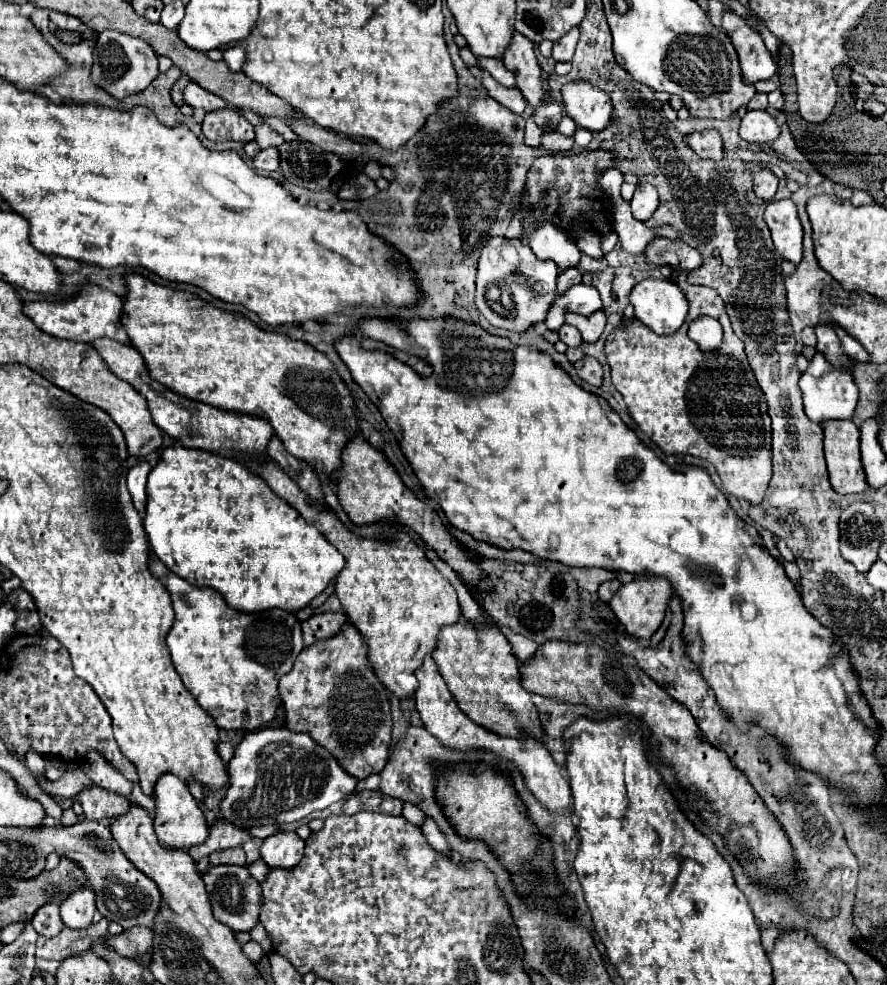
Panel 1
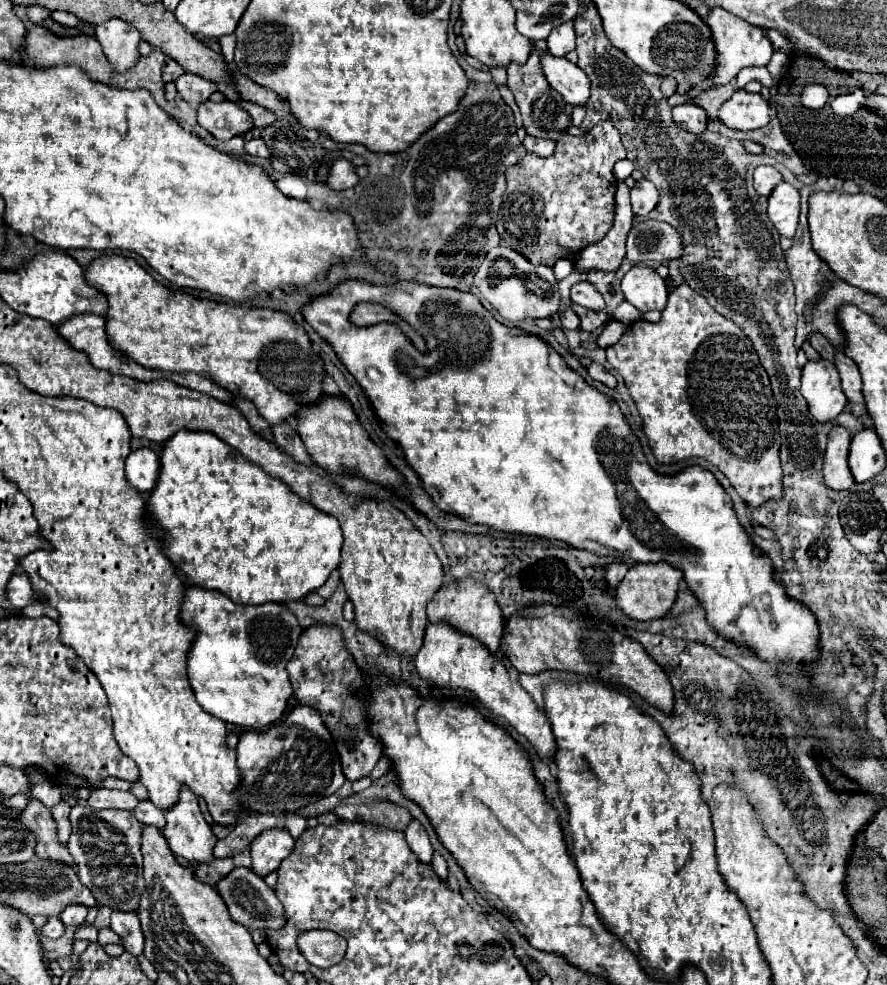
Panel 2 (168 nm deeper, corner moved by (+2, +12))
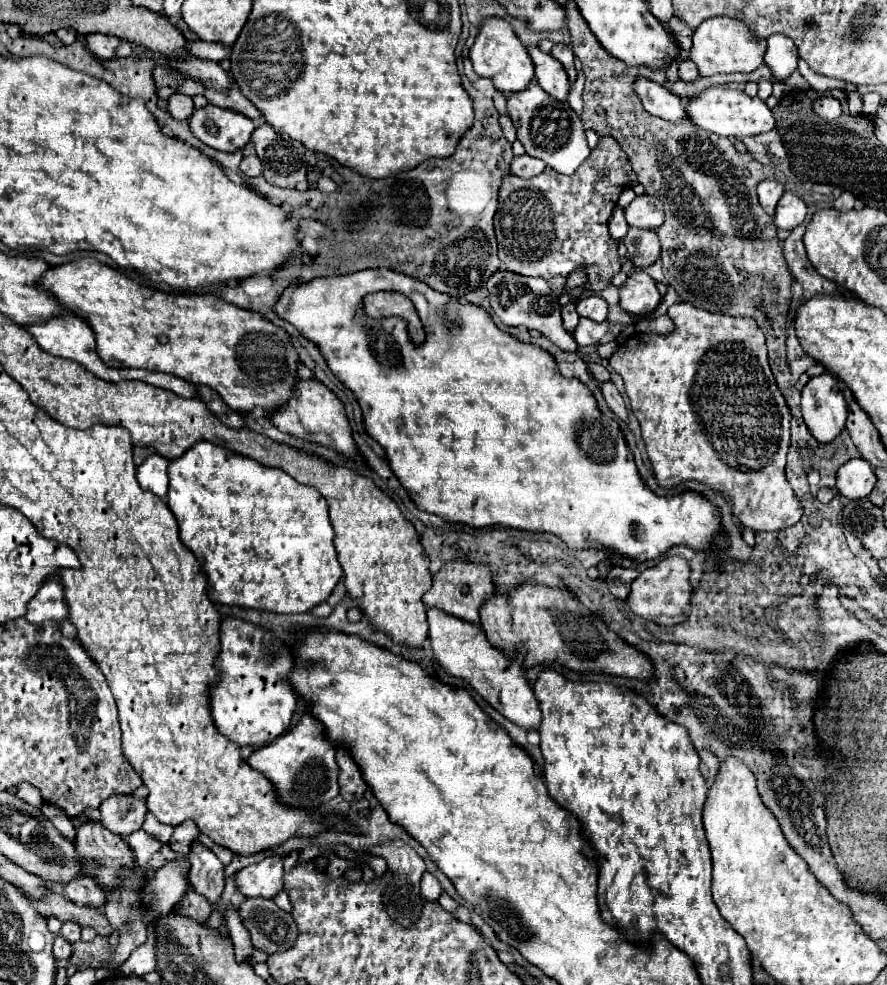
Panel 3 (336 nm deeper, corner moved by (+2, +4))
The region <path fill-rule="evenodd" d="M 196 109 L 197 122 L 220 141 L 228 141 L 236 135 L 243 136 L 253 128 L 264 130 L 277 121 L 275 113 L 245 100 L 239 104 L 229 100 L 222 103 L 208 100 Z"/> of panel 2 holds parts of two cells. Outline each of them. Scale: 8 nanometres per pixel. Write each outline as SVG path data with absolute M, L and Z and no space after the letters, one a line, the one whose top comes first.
M208 100L196 109L197 122L220 141L228 141L236 135L243 136L253 129L252 116L232 101L214 103Z
M245 100L239 102L239 105L252 116L253 128L264 130L264 128L268 128L269 125L277 121L275 113L264 109L264 107L260 107L260 105Z

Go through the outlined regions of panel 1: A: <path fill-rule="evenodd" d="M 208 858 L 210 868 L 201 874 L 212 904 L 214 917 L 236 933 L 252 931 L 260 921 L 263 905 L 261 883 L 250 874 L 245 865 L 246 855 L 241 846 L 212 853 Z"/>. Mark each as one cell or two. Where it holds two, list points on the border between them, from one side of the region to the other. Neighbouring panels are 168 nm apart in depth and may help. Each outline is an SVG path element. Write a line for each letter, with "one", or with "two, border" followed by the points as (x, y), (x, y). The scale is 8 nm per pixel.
A: two, border (210, 866), (217, 864), (238, 864), (243, 866)

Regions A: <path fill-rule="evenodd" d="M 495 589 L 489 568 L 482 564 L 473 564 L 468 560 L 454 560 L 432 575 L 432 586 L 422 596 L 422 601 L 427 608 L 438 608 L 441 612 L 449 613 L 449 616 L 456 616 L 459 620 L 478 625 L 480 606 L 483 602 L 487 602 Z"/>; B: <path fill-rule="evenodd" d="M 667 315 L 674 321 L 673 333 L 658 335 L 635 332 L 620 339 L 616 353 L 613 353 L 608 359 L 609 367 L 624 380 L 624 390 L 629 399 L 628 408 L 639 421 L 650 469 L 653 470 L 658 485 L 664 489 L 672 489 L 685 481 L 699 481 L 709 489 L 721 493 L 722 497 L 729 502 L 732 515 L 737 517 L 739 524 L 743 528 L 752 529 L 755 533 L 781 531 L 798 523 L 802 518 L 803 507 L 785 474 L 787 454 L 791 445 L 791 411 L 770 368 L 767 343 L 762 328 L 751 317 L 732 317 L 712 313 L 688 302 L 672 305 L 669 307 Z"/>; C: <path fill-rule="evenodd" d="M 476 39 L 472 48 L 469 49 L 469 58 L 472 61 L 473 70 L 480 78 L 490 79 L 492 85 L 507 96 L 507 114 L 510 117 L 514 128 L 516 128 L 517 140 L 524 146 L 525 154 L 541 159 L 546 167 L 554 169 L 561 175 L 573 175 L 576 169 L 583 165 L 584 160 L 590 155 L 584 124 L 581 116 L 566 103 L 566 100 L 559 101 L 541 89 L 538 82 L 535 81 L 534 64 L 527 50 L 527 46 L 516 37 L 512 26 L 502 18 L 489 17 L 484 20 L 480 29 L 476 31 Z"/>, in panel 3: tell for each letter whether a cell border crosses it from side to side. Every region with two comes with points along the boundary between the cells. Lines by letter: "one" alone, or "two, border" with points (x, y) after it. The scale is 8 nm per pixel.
A: one
B: one
C: two, border (534, 80), (523, 90), (512, 92), (507, 96)

